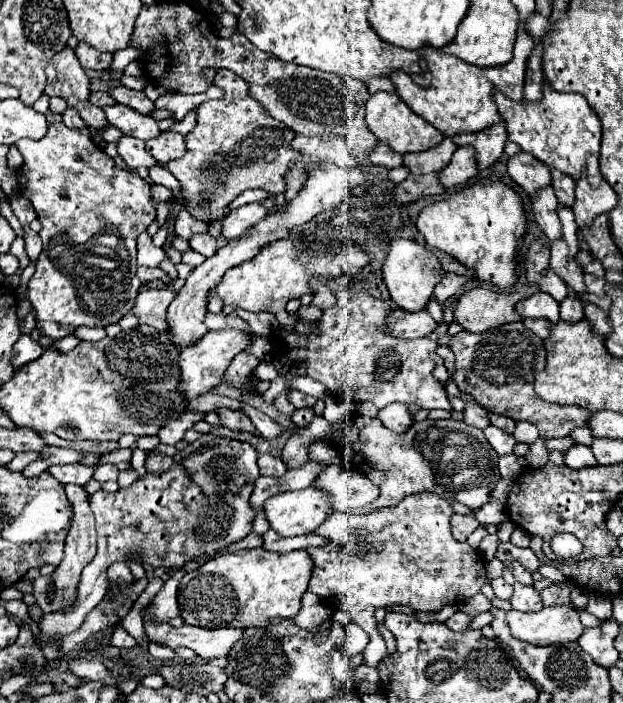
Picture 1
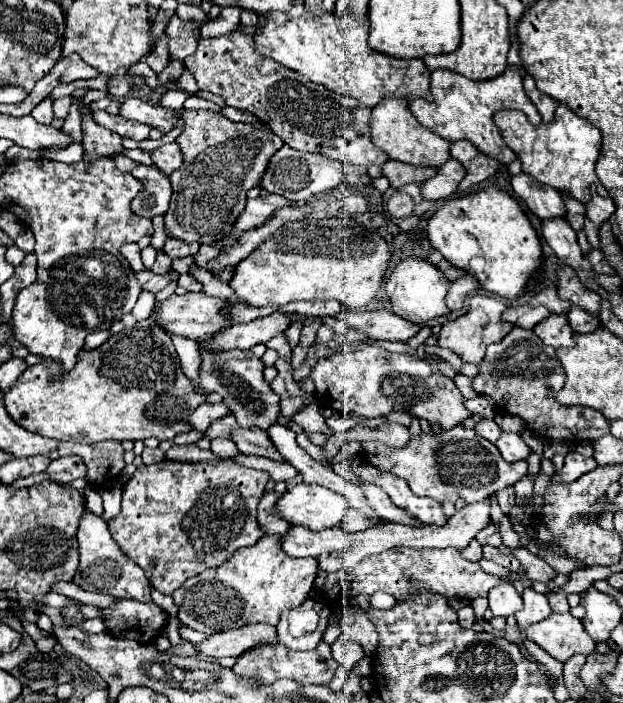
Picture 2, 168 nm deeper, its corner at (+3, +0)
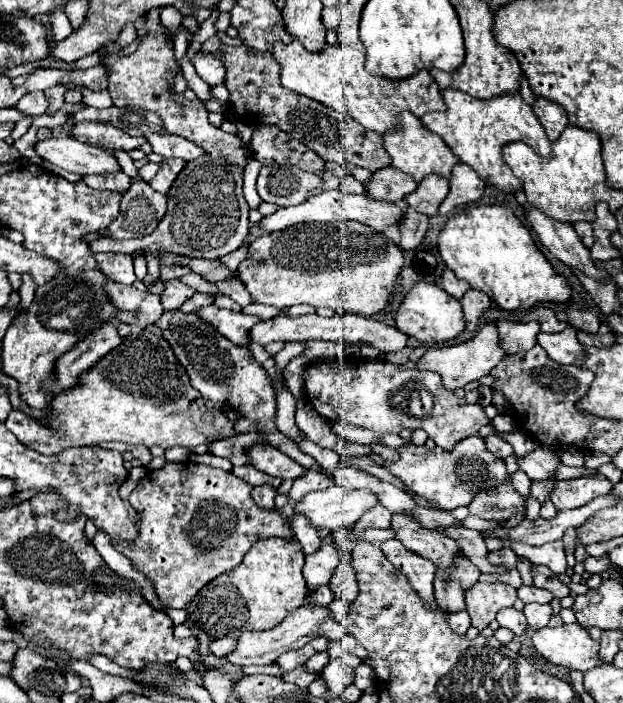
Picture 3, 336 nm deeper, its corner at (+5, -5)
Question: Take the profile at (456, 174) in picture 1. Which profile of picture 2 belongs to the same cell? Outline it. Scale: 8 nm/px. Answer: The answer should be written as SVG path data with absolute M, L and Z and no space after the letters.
M450 158L446 164L442 164L438 168L434 178L430 178L422 184L422 196L428 200L440 200L440 198L452 196L456 192L458 184L462 182L464 174L466 174L464 166L456 158Z

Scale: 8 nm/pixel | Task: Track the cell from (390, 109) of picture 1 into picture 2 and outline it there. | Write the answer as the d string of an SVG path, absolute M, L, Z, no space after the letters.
M384 98L372 108L370 134L374 146L382 148L390 158L400 162L408 162L414 166L442 166L450 158L448 152L450 144L432 130L420 126L418 120L412 116L408 102L404 98Z

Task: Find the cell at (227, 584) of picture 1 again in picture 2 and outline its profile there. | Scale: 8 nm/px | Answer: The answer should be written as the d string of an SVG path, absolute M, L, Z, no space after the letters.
M262 536L254 546L246 546L218 568L210 568L178 588L172 598L178 606L178 620L192 630L216 634L244 624L266 622L276 626L284 610L298 608L310 594L318 562L314 558L294 558L280 548L280 536Z

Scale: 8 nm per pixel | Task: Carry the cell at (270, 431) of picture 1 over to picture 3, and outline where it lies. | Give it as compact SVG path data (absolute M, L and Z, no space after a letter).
M396 539L388 541L382 545L382 551L386 555L386 559L408 577L410 587L420 595L420 599L424 601L424 607L428 607L428 601L434 599L434 573L436 567L432 563L428 563L428 559L412 555L412 551L404 551L404 547L400 547L400 543Z

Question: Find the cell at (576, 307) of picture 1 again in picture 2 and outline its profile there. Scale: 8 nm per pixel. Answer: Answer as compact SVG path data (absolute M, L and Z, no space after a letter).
M572 306L566 312L566 316L568 316L568 322L570 322L570 326L572 326L574 332L594 332L600 326L598 316L588 314L586 310L582 310L578 306Z

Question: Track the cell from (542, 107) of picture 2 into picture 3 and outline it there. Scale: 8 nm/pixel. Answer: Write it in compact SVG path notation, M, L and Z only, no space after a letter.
M538 97L536 103L534 103L534 113L536 117L540 119L542 127L546 129L546 135L550 141L556 141L560 137L560 133L564 131L564 127L568 127L568 115L564 111L564 107L548 101L548 99L542 99Z

